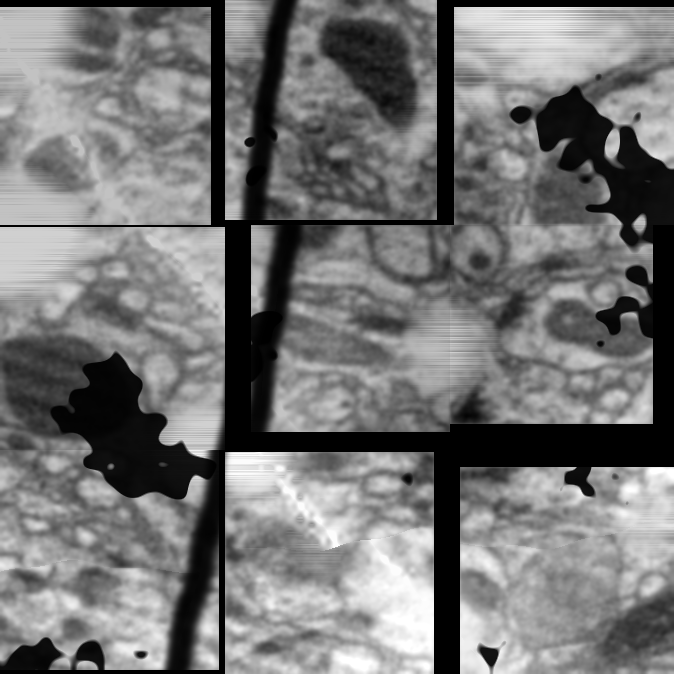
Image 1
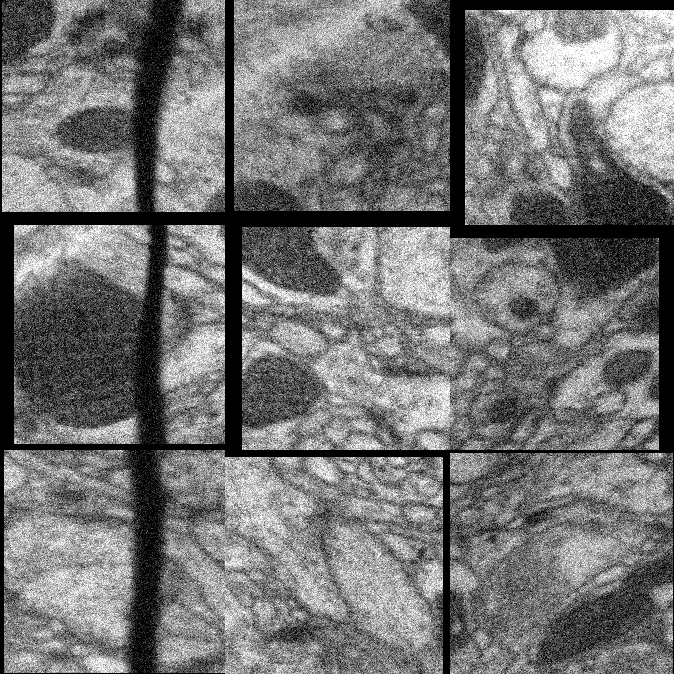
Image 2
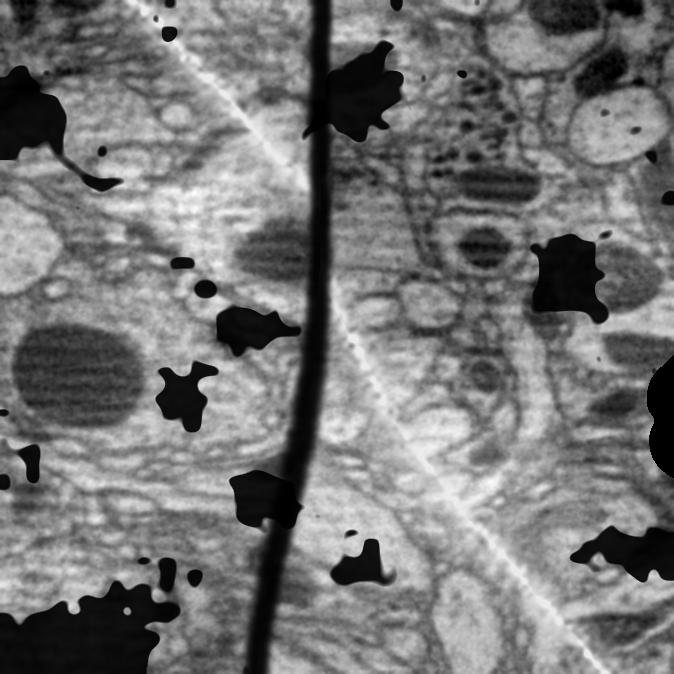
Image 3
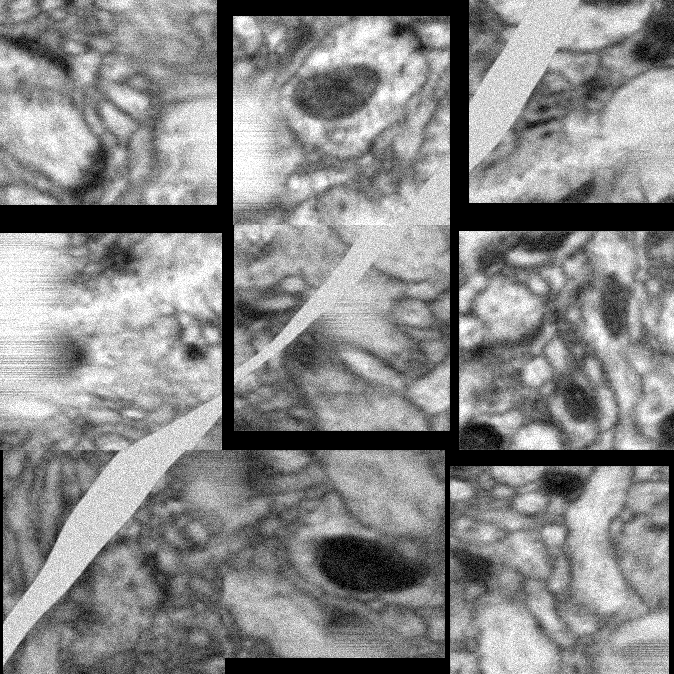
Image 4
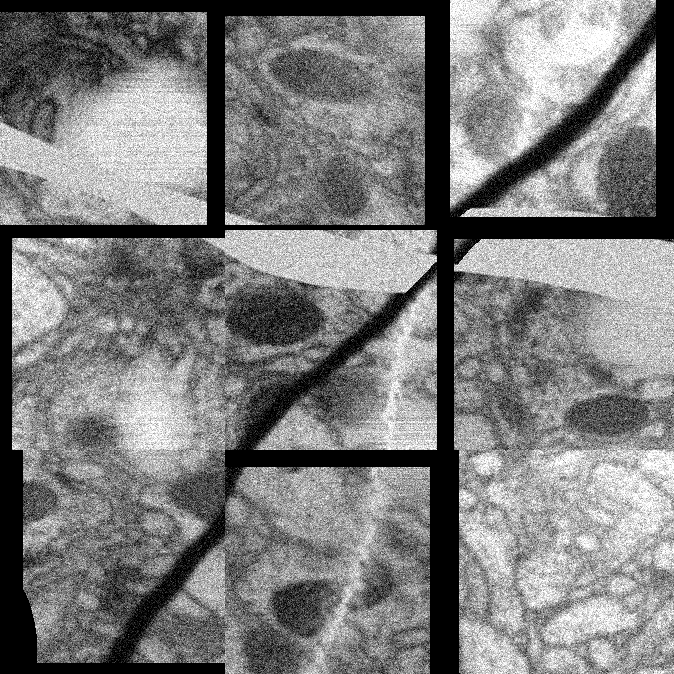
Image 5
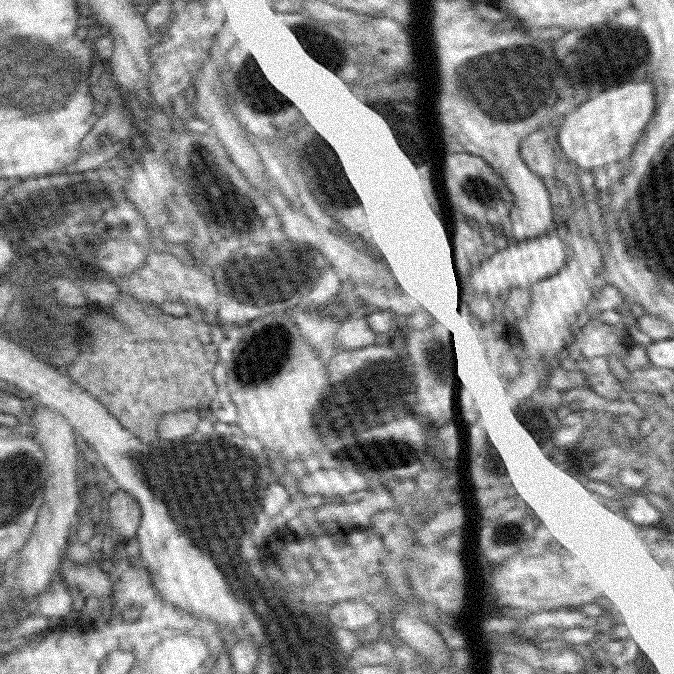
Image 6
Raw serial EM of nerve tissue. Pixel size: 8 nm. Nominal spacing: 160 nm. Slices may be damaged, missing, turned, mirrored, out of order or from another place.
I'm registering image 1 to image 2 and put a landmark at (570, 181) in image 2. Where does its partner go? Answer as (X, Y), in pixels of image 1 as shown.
(525, 170)

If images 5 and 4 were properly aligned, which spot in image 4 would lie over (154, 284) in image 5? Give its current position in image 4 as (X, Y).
(104, 267)

